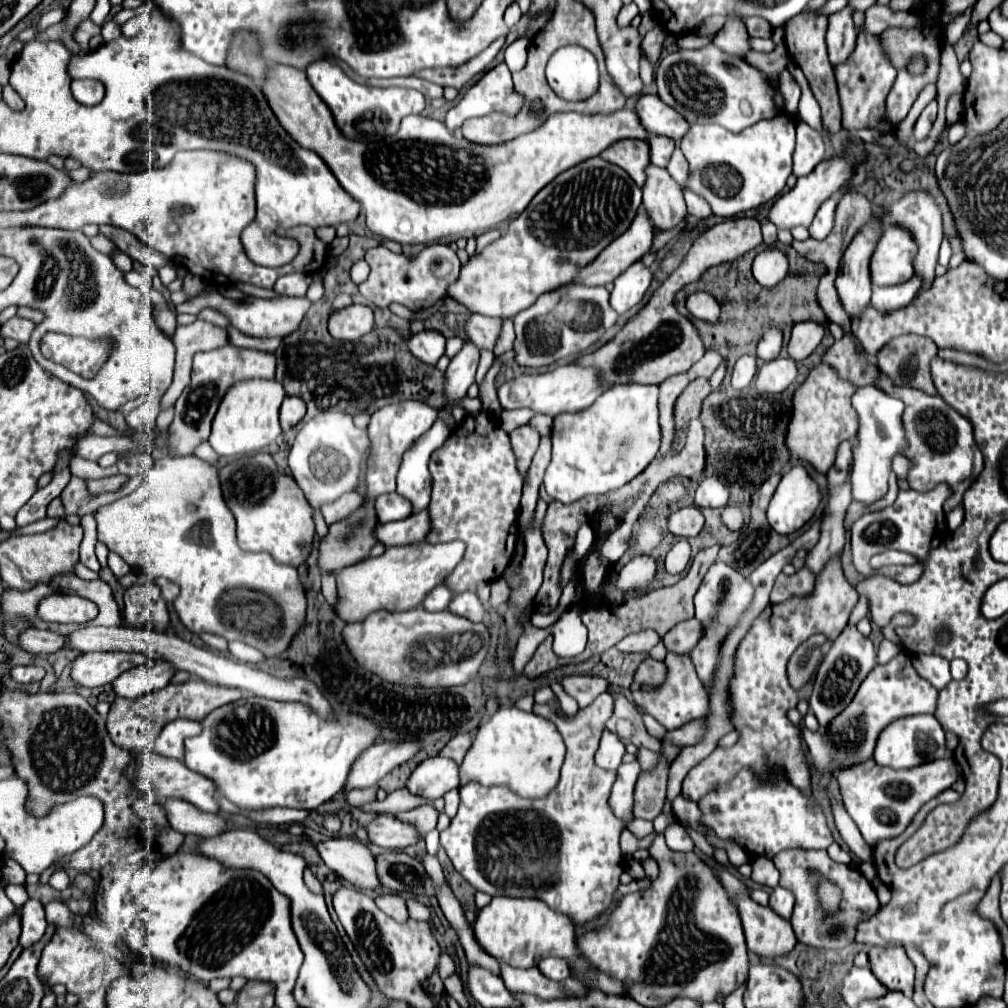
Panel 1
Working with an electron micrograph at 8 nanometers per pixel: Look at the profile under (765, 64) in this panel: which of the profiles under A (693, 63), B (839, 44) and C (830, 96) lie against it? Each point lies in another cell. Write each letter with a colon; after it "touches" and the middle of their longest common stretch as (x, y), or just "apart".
A: touches (754, 67)
B: apart
C: touches (787, 52)

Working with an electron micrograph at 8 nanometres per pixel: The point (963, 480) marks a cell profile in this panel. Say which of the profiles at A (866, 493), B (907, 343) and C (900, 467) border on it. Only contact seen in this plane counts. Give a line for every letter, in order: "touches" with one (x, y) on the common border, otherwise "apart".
A: touches (902, 414)
B: touches (906, 386)
C: touches (912, 461)

